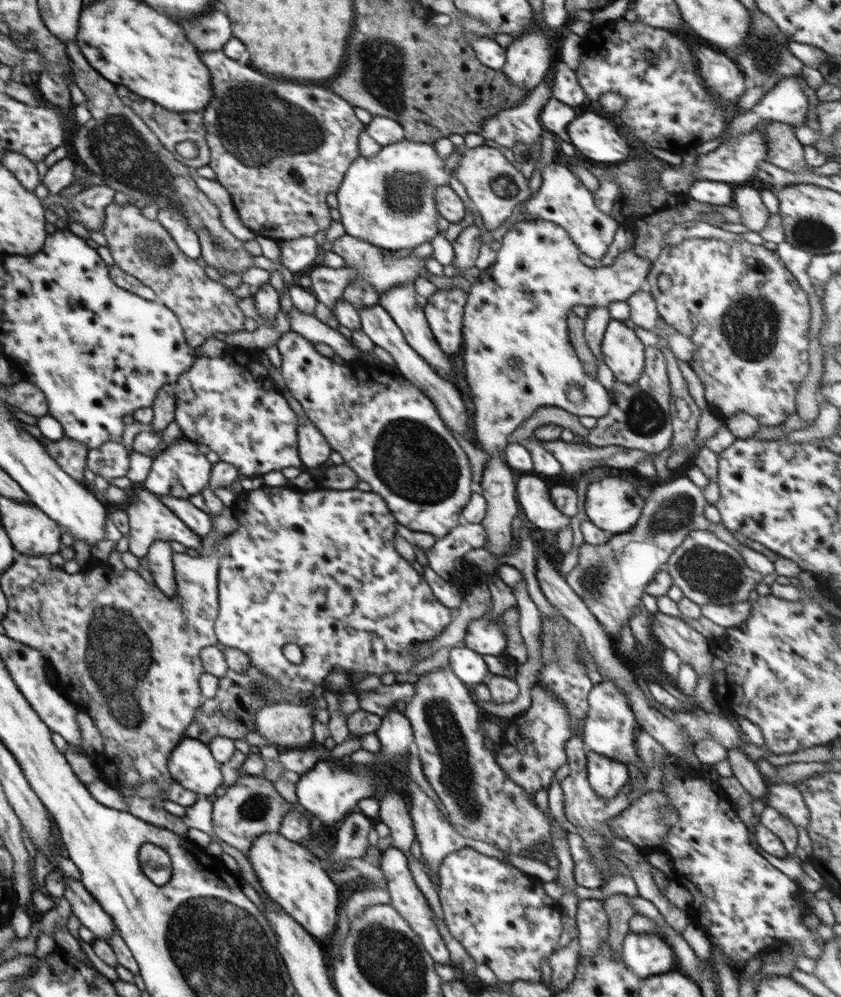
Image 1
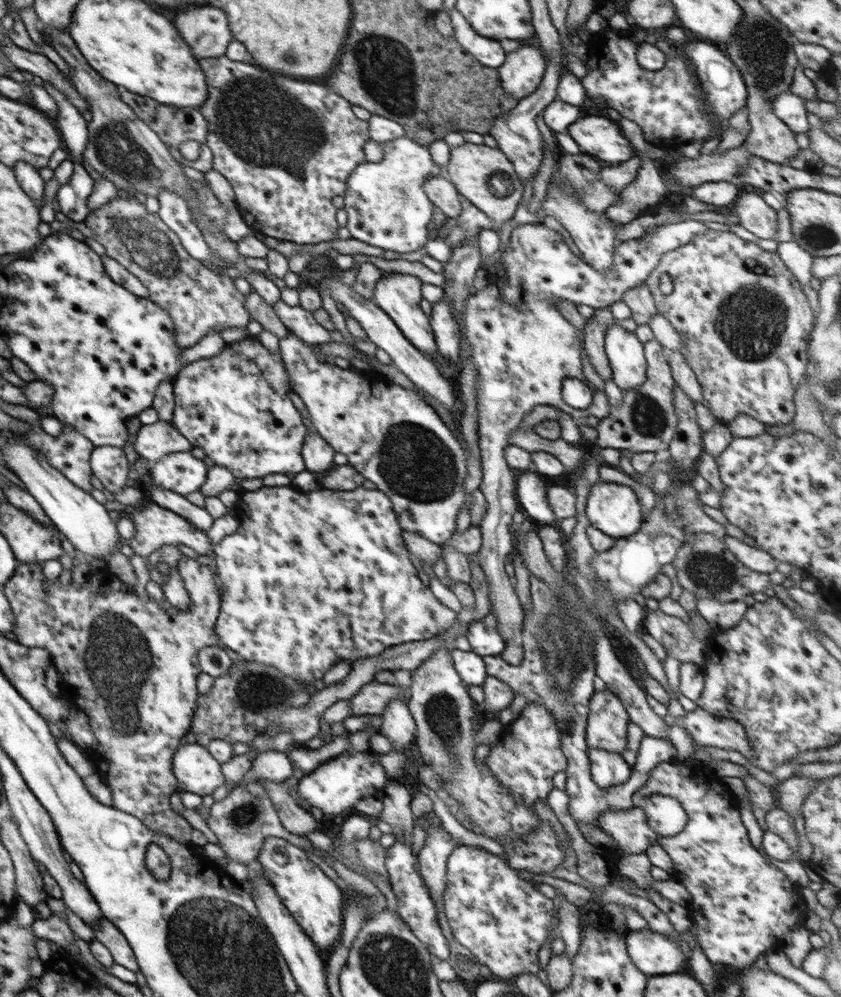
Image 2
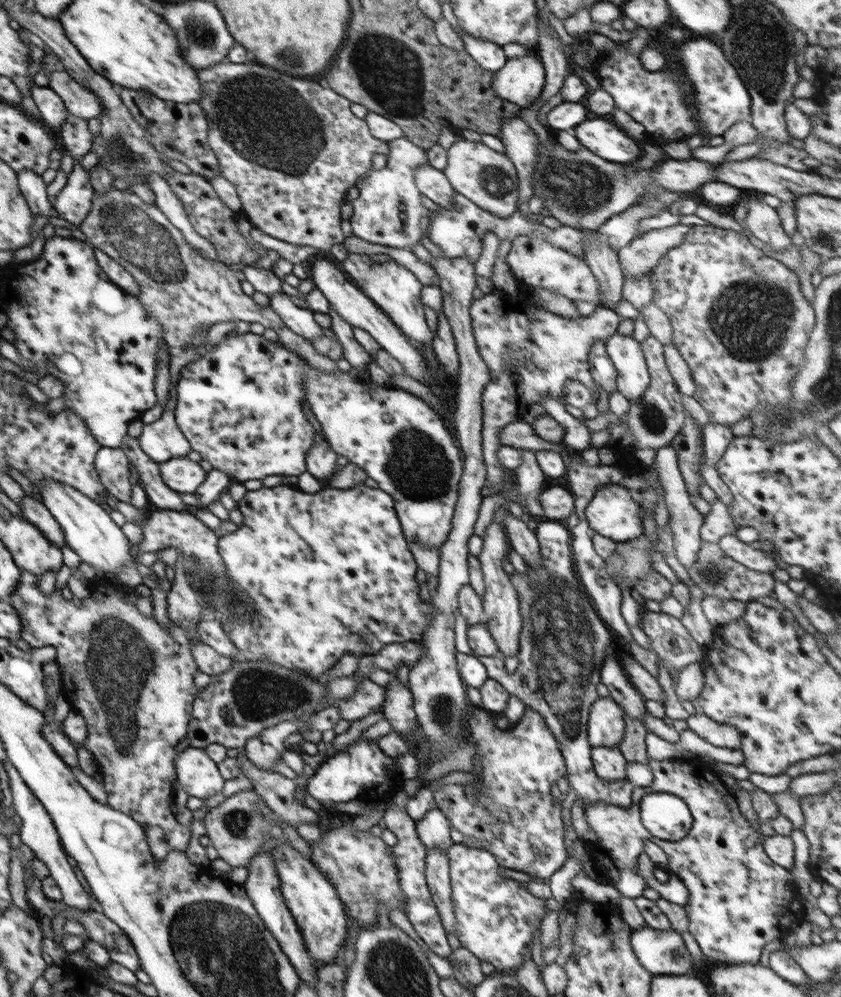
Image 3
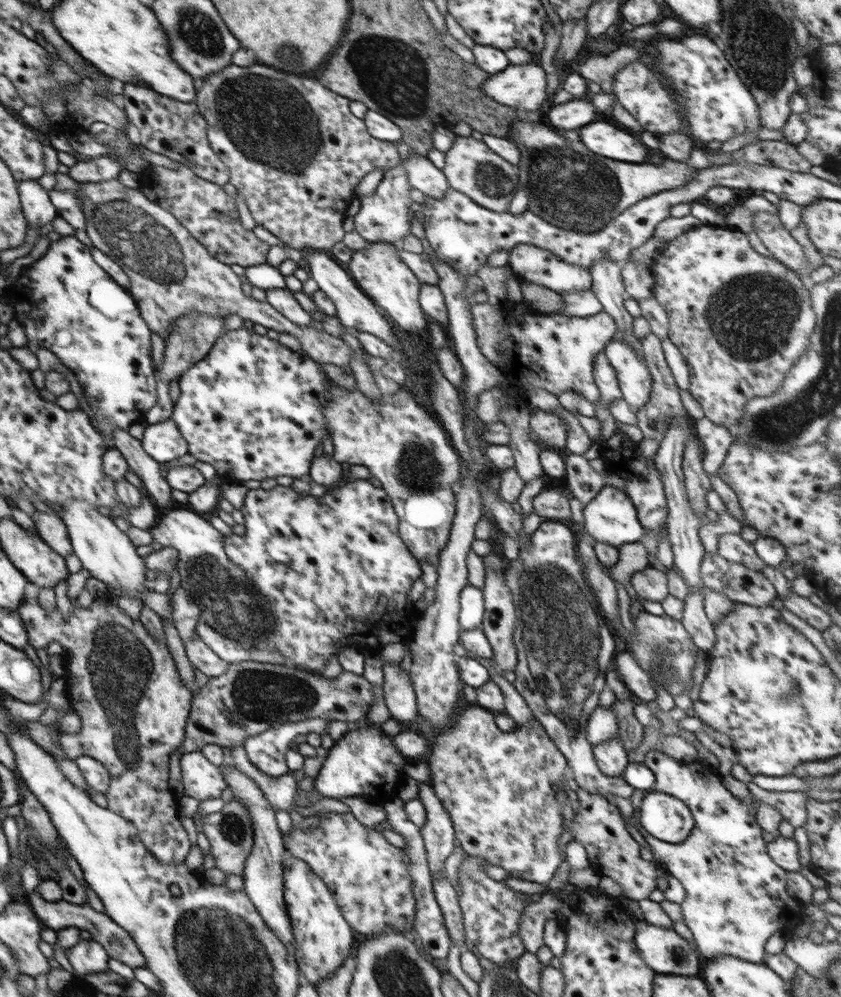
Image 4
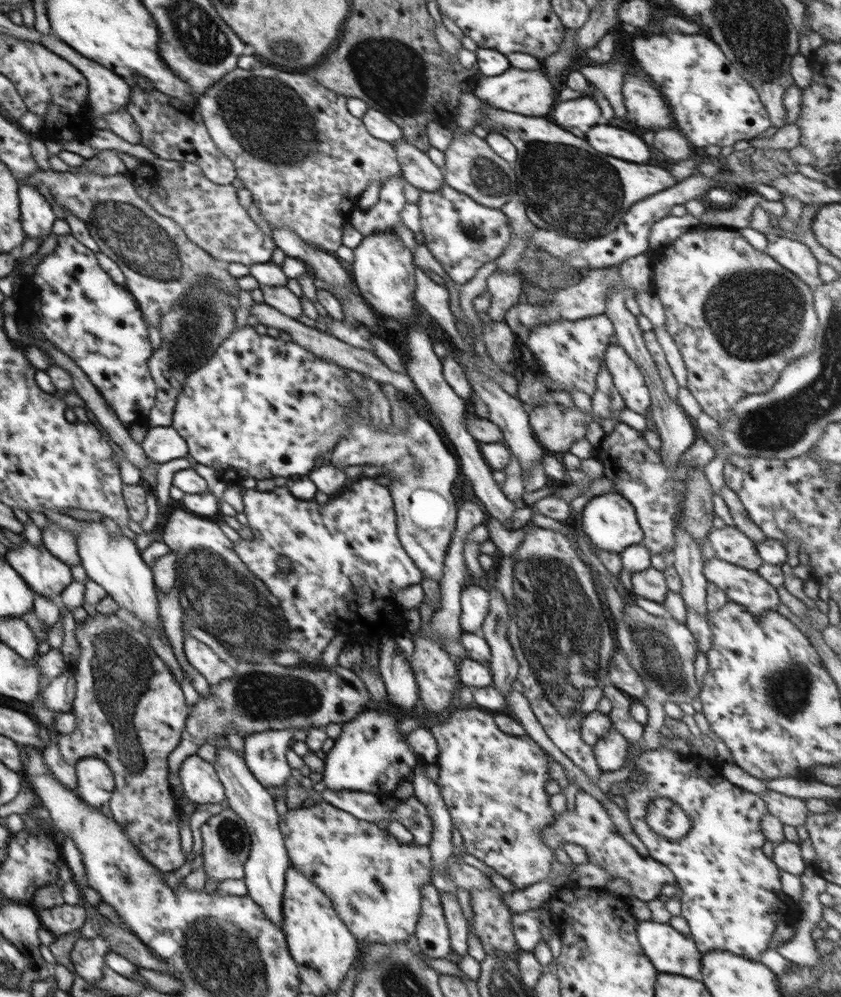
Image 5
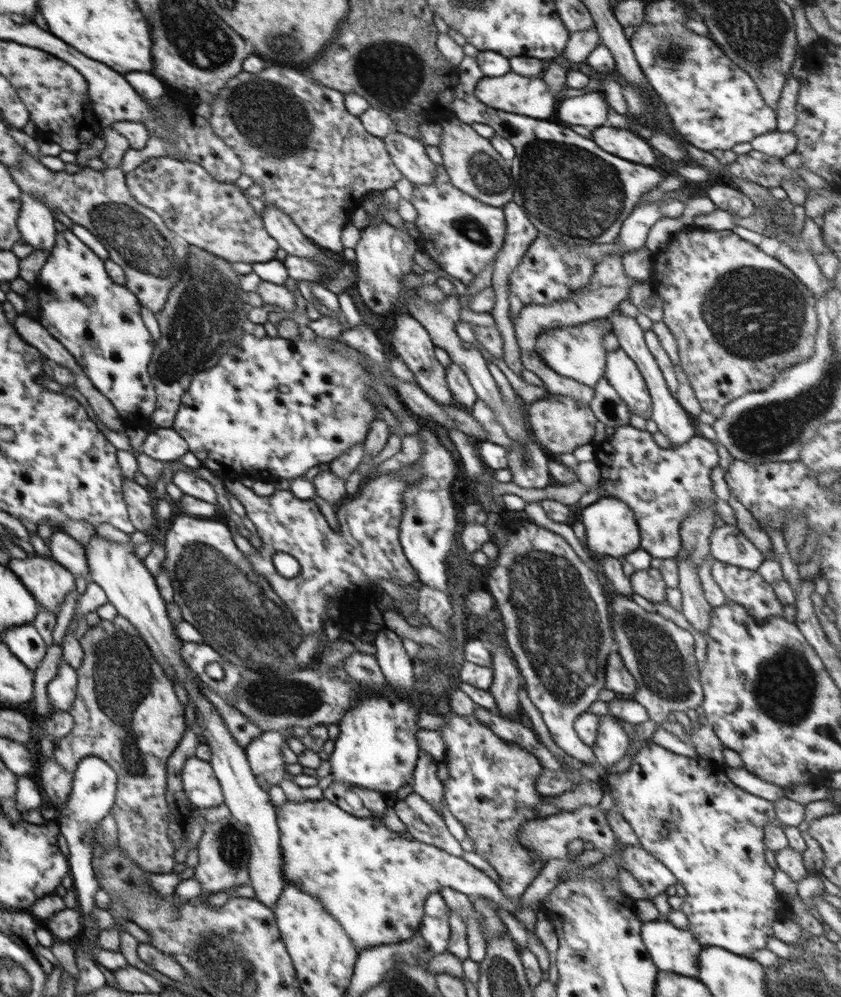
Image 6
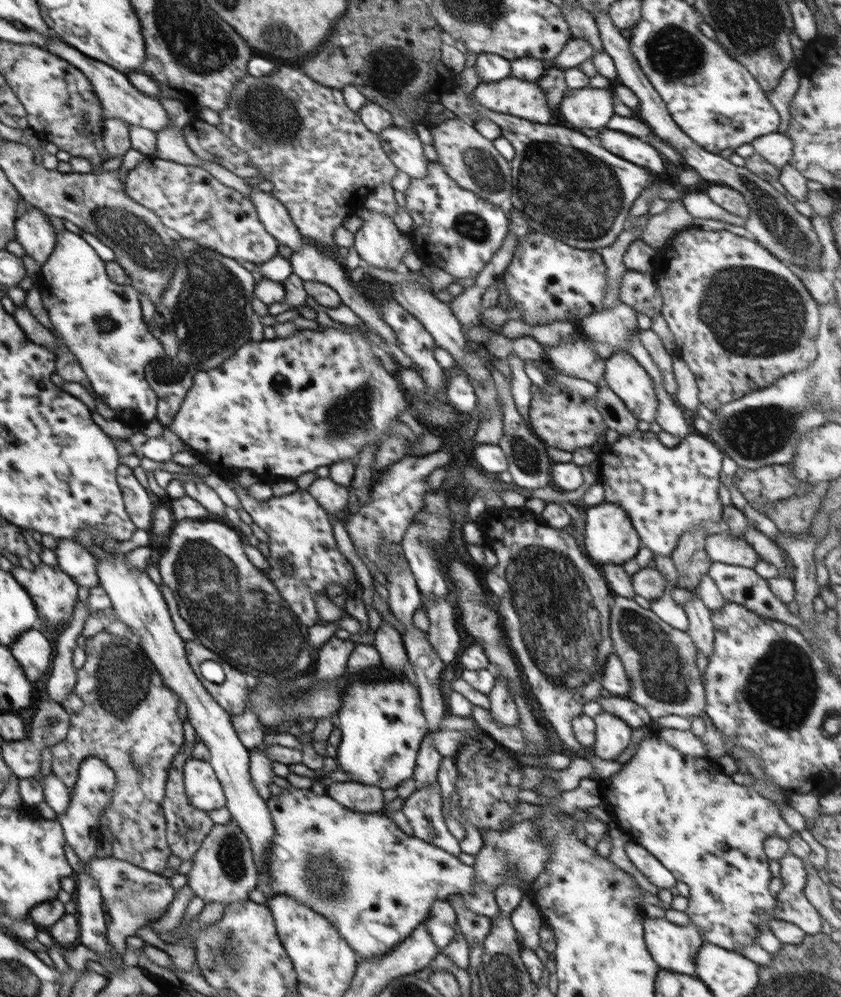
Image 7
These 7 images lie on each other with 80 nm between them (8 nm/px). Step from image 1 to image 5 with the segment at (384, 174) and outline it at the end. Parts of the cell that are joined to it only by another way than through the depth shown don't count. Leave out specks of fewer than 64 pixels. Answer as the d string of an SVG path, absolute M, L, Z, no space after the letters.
M402 174L389 178L381 185L379 200L368 210L358 208L350 214L351 225L365 237L372 233L386 231L396 234L396 226L402 223L400 211L406 198L404 197Z

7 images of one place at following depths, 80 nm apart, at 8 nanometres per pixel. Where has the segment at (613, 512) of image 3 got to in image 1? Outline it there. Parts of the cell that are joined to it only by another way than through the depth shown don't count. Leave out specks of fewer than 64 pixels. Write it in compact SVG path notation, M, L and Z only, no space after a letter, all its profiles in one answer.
M607 477L600 482L591 482L586 490L585 510L590 521L610 534L630 533L640 519L645 500L638 489L620 477Z

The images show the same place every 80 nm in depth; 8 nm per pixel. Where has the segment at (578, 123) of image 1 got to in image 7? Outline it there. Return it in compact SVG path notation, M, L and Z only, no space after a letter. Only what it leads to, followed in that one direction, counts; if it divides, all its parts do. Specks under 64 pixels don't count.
M604 130L600 134L600 142L606 150L610 150L612 154L616 154L636 166L648 166L646 169L652 173L664 172L662 156L650 144L646 144L638 138L630 138L626 134L614 132L614 130Z

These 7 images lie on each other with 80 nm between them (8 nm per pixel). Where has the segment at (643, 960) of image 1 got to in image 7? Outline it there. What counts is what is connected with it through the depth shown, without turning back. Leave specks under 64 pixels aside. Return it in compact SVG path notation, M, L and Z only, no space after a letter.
M645 917L644 941L660 969L694 976L696 954L705 944L695 922L672 924L665 918Z

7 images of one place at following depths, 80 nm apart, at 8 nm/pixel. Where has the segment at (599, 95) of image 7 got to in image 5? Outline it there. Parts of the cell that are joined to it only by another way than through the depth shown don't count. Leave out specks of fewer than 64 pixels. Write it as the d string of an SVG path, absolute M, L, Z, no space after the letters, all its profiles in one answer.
M578 98L560 102L553 111L554 124L562 128L576 126L582 132L588 132L594 124L598 124L602 112L594 98Z

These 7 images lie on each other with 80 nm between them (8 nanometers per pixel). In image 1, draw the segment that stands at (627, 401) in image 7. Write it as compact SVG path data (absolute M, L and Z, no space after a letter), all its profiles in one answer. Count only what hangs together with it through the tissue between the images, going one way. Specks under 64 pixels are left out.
M611 318L601 344L603 361L624 384L636 382L645 367L645 346L634 331Z

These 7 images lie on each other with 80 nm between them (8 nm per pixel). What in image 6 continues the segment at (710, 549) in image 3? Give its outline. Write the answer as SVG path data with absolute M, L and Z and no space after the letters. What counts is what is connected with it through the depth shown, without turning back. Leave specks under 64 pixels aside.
M715 560L709 574L728 601L749 610L754 618L784 617L783 605L778 601L773 586L756 571Z

